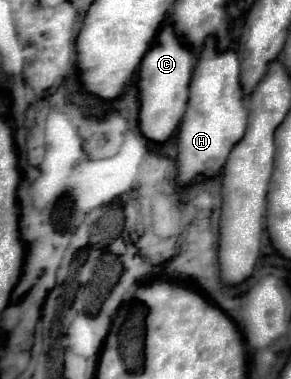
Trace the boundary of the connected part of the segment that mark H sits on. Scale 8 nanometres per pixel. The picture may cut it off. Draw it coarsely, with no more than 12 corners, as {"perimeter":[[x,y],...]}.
{"perimeter":[[208,38],[178,128],[176,184],[218,176],[246,128],[236,52]]}

